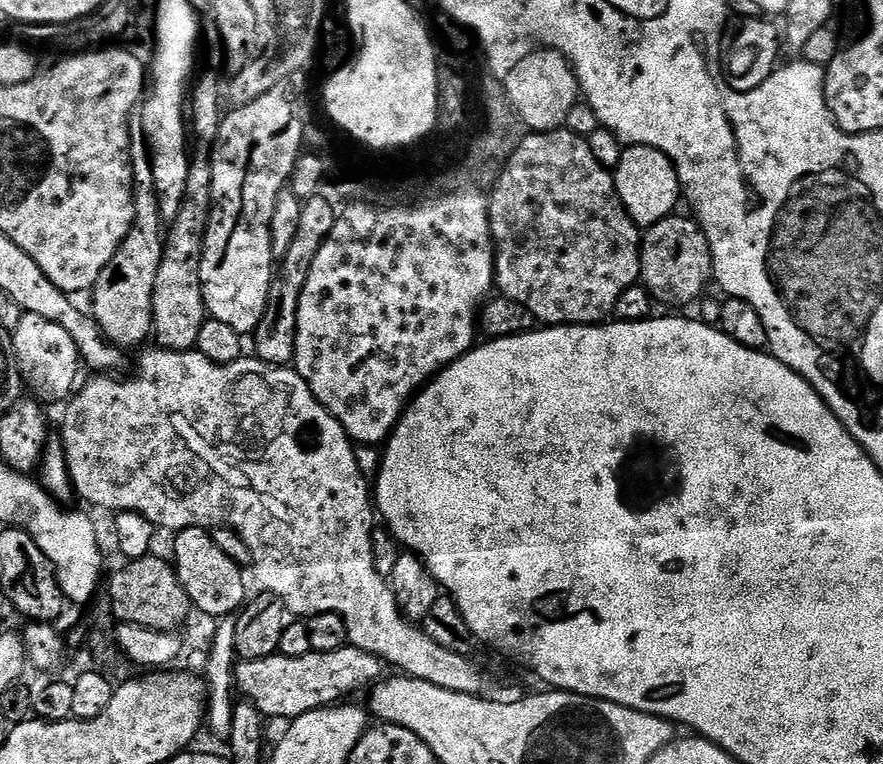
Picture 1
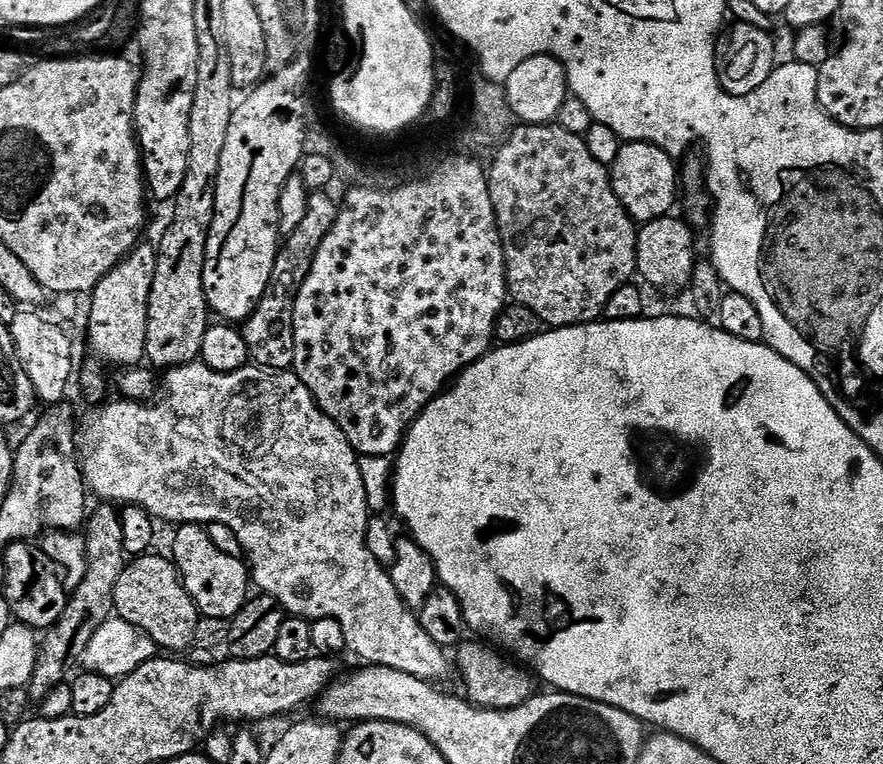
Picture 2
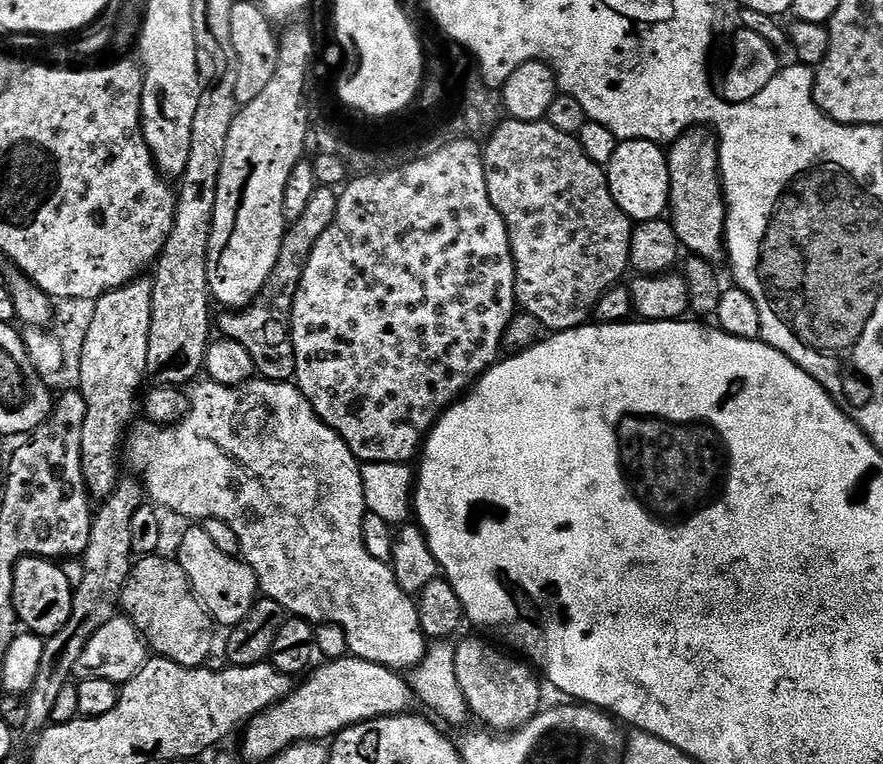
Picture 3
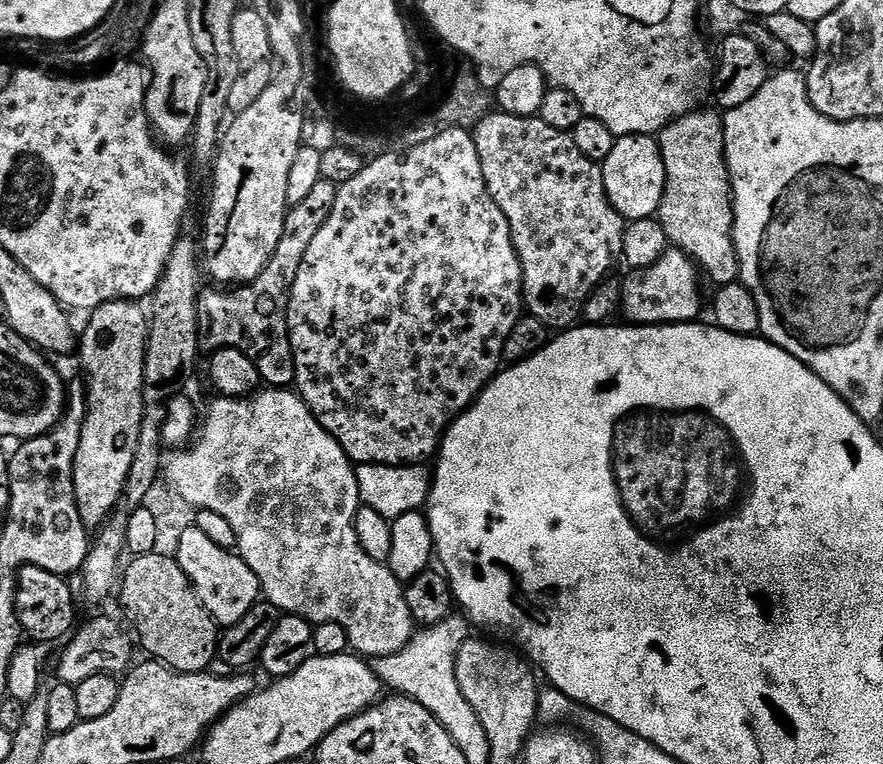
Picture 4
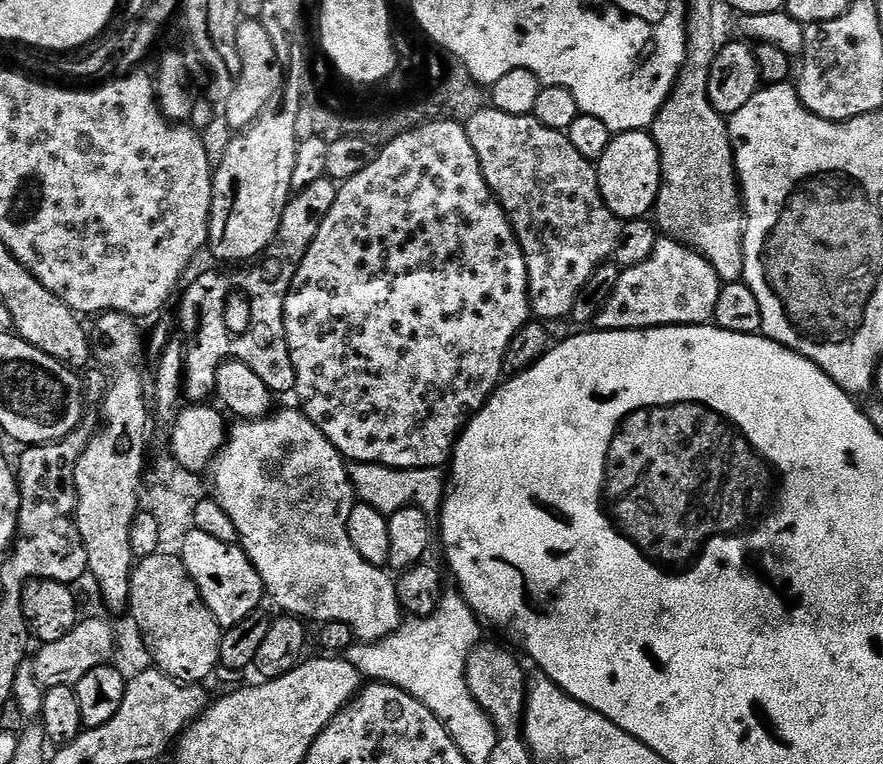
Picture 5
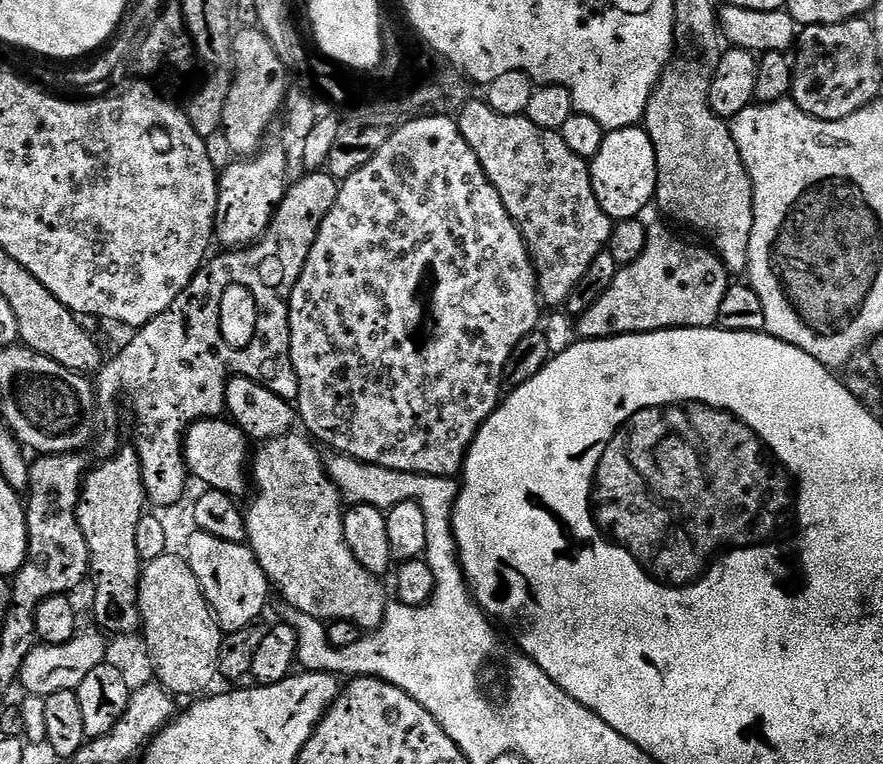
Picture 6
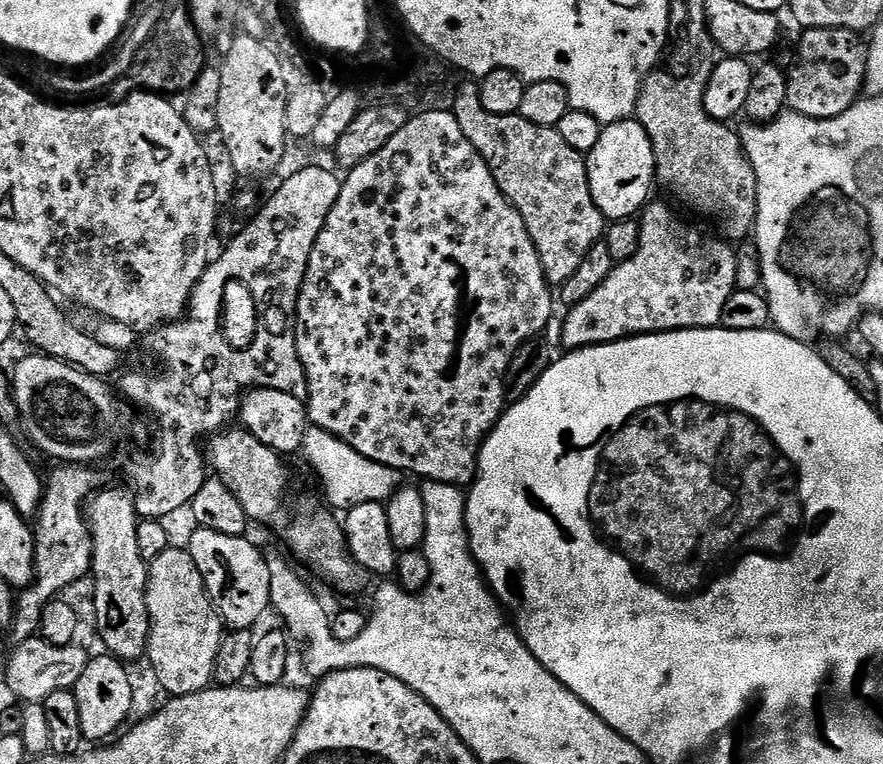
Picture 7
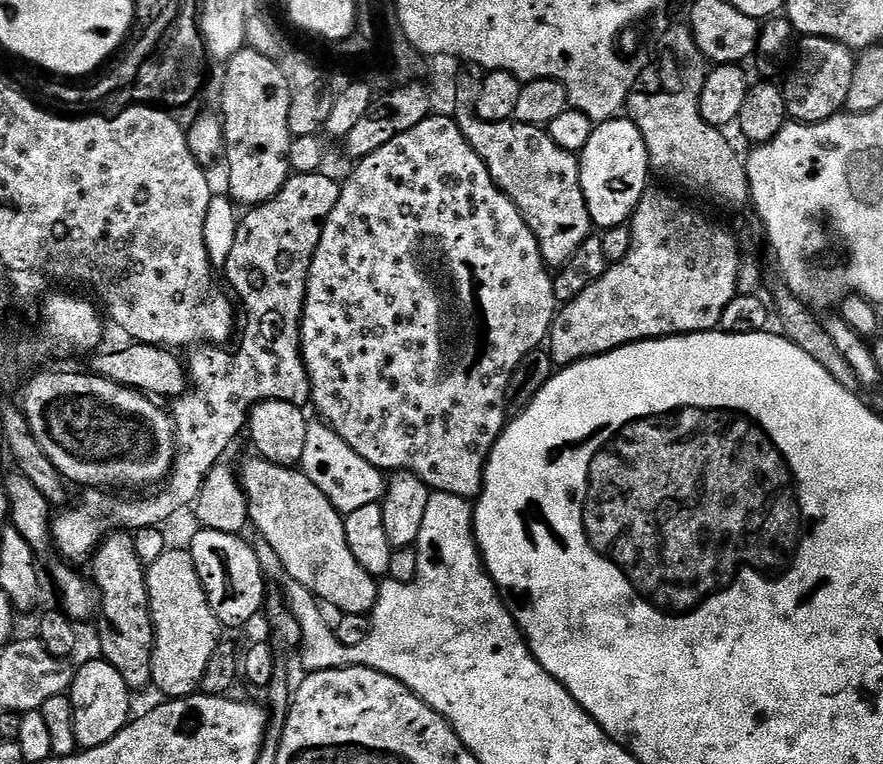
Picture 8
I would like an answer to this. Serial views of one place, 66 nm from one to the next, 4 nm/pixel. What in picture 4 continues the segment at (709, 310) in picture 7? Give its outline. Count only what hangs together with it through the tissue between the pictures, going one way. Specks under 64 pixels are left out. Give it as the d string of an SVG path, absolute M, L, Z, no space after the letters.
M674 247L654 262L654 266L631 273L632 277L622 284L622 316L632 326L655 326L657 324L690 324L700 312L700 280L698 266L684 252Z

